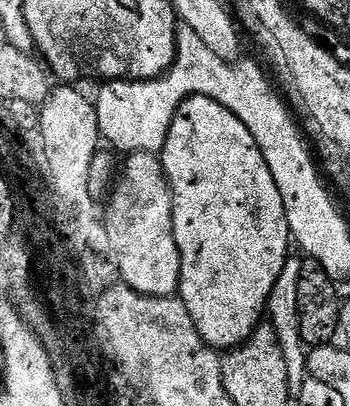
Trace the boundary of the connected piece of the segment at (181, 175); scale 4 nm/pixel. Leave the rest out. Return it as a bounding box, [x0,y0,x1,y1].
[160,95,291,352]

